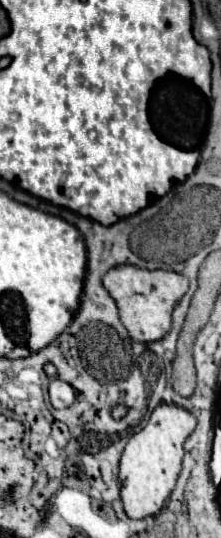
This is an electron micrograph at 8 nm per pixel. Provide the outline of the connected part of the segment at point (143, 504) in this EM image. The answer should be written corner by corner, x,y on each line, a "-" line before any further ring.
159,404
143,430
133,434
125,446
119,466
121,480
121,500
129,518
155,516
165,508
169,494
175,488
177,476
181,472
181,460
185,455
185,440
195,430
197,420
185,408
175,404

